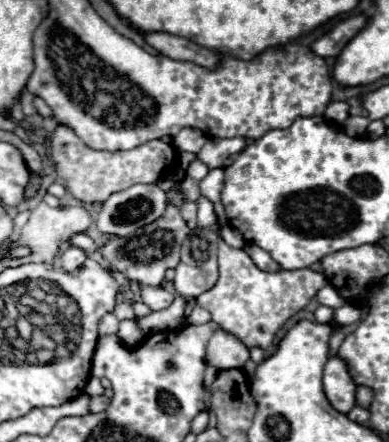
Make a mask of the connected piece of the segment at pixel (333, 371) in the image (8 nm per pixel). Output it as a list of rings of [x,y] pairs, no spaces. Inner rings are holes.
[[[339,356],[329,358],[329,362],[325,364],[323,388],[335,410],[347,414],[355,406],[357,384],[353,382],[347,362],[343,358],[339,358]]]

